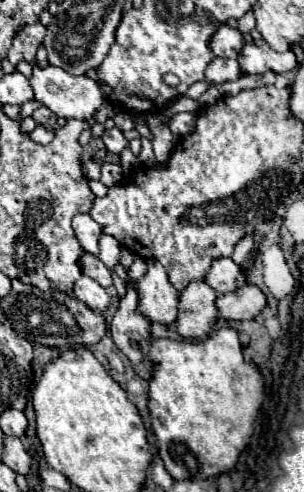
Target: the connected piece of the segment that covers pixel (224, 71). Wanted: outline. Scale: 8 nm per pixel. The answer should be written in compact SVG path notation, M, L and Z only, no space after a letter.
M215 57L205 69L205 81L211 85L219 85L225 81L235 81L241 75L241 69L235 59Z

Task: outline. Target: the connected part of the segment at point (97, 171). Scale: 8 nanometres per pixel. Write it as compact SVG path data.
M97 153L95 157L87 159L87 161L83 163L81 171L83 171L83 175L85 175L87 179L99 179L99 175L101 175L101 155Z

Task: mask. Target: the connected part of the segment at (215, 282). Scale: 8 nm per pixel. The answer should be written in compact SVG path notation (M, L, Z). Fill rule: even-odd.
M225 257L219 261L213 261L205 283L217 293L217 295L225 295L235 291L235 279L241 275L241 267L237 263L233 263L233 259Z

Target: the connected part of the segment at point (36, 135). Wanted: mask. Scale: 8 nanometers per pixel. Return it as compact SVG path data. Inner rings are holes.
M37 125L37 129L35 129L29 137L31 137L31 141L35 141L35 143L39 143L39 145L47 145L47 143L53 139L53 135L55 135L53 131Z

